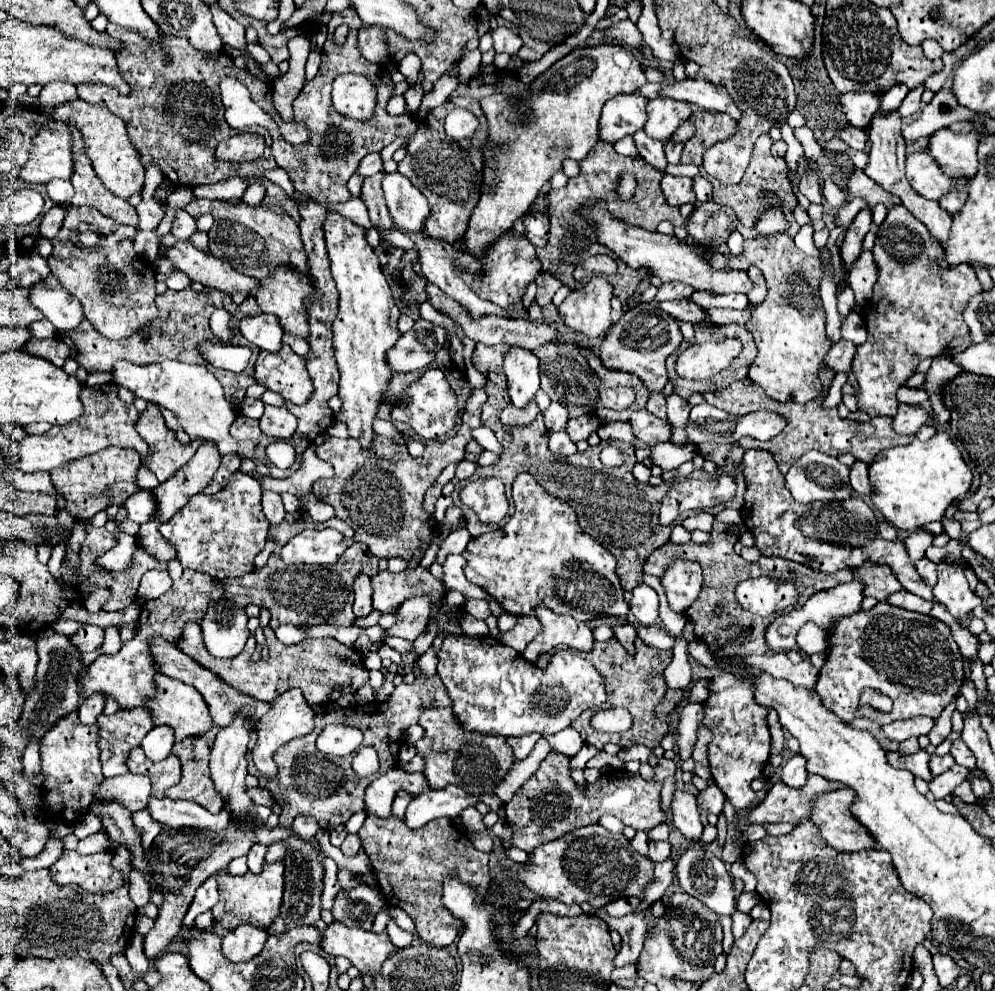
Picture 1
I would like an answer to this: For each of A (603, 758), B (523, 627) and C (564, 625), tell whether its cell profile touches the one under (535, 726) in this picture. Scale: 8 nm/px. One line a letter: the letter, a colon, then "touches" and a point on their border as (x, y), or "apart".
A: apart
B: touches (510, 646)
C: touches (526, 659)

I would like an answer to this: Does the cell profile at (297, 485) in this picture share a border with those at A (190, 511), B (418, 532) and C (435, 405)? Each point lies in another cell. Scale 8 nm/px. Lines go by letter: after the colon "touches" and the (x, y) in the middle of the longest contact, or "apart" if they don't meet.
A: touches (259, 483)
B: touches (322, 477)
C: apart

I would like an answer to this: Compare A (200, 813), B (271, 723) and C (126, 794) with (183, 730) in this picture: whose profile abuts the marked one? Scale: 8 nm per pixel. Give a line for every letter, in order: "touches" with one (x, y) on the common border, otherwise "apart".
A: apart
B: apart
C: apart

